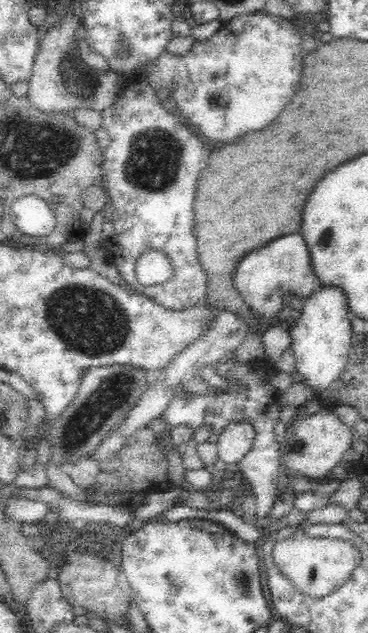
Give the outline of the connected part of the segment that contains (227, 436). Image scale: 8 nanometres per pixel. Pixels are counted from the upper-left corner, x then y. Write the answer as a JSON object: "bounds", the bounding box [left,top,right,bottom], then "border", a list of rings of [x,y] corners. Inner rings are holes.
{"bounds":[216,421,254,466],"border":[[[246,421],[227,424],[216,441],[218,458],[228,466],[236,465],[252,448],[254,436],[254,427]]]}

